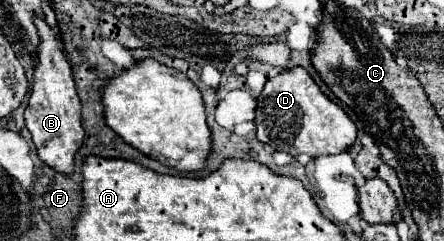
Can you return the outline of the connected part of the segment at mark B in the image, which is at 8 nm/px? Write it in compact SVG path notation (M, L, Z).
M43 17L35 21L41 43L37 65L33 73L33 89L29 97L29 105L25 109L25 123L37 147L37 155L43 163L53 167L55 171L63 171L67 175L73 173L75 153L83 143L83 127L81 127L81 101L75 91L75 81L71 75L71 65L63 53L63 45L59 41L57 29L51 27Z

